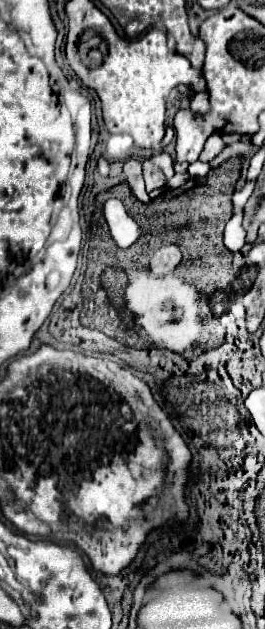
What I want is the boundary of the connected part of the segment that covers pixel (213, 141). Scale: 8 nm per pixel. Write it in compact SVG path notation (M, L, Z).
M211 134L211 136L207 138L207 142L205 142L205 148L203 148L203 152L201 152L199 160L203 160L203 162L213 160L213 158L221 152L221 148L223 148L223 146L225 146L225 144L223 144L221 136L219 136L219 134Z

